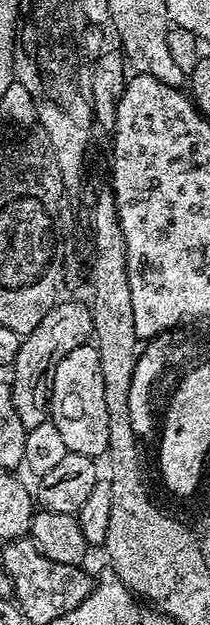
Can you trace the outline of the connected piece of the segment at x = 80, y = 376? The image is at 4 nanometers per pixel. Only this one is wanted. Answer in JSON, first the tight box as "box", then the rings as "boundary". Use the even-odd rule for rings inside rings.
{"box":[49,343,108,457],"boundary":[[[93,343],[76,346],[60,358],[52,382],[49,423],[60,430],[67,452],[101,457],[108,446],[108,406],[104,402],[104,377],[100,371],[100,354]]]}

